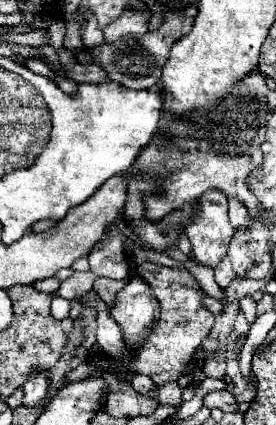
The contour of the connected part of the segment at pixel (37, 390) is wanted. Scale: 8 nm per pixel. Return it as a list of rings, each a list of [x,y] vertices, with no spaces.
[[[46,373],[30,375],[28,381],[24,383],[24,405],[26,407],[40,405],[46,393],[48,393],[48,375]]]

